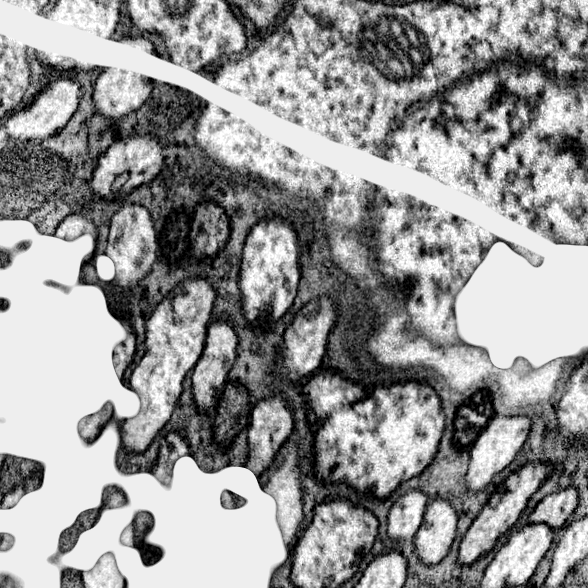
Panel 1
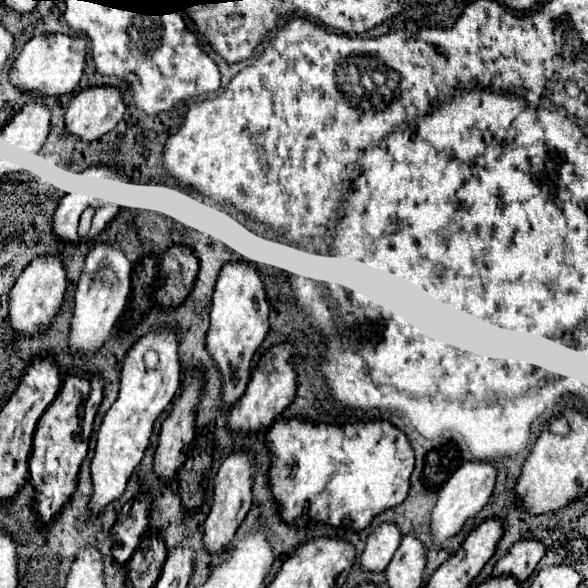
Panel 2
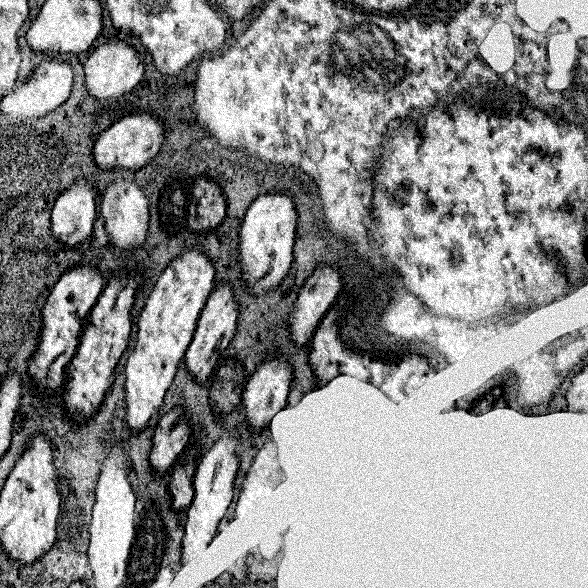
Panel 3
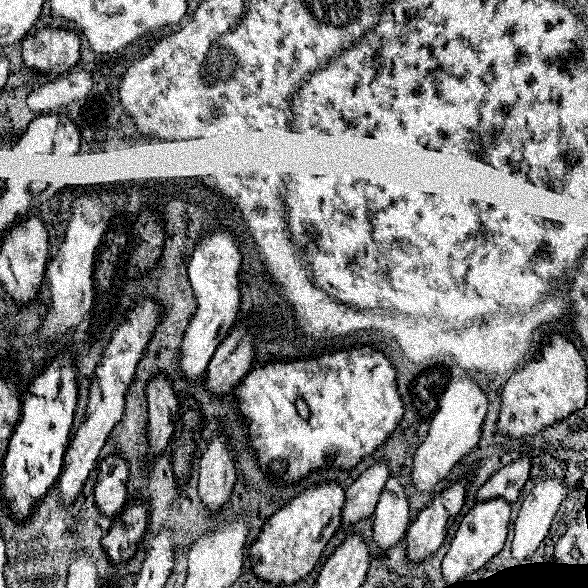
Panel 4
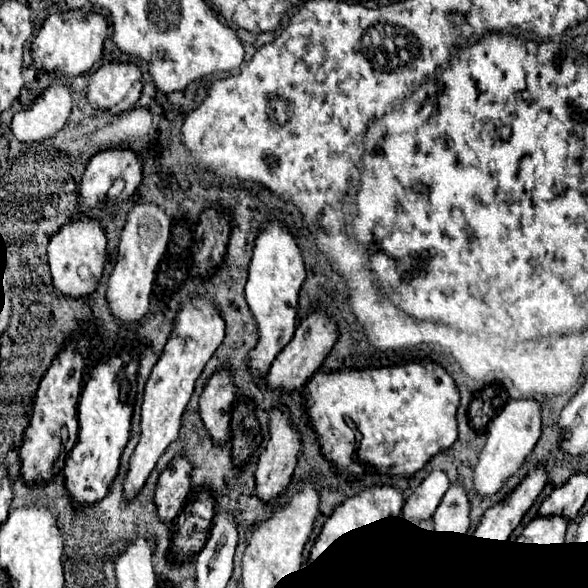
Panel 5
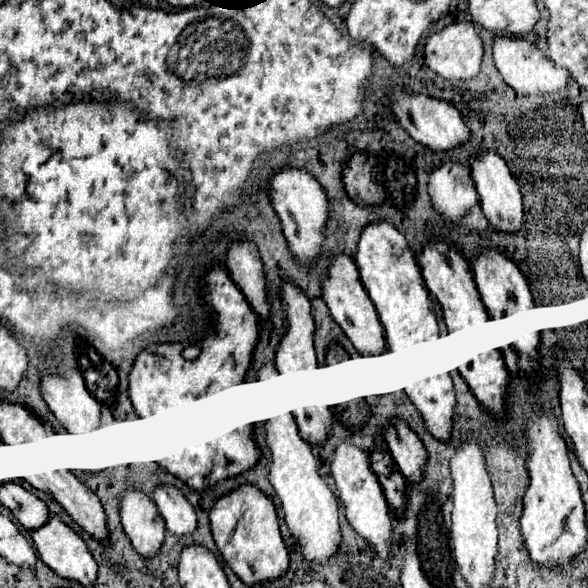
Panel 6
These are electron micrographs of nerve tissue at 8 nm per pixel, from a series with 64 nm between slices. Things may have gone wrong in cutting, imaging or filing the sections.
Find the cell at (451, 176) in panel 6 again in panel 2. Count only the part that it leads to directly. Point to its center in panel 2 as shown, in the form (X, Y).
(101, 293)

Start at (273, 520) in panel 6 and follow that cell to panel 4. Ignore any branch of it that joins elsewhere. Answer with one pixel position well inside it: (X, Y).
(291, 545)

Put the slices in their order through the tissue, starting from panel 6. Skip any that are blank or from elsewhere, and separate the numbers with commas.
6, 3, 1, 2, 5, 4

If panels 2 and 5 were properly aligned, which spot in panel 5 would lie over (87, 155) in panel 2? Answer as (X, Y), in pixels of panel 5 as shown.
(115, 126)

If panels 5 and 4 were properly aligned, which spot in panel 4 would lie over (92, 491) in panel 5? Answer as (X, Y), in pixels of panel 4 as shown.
(38, 472)

